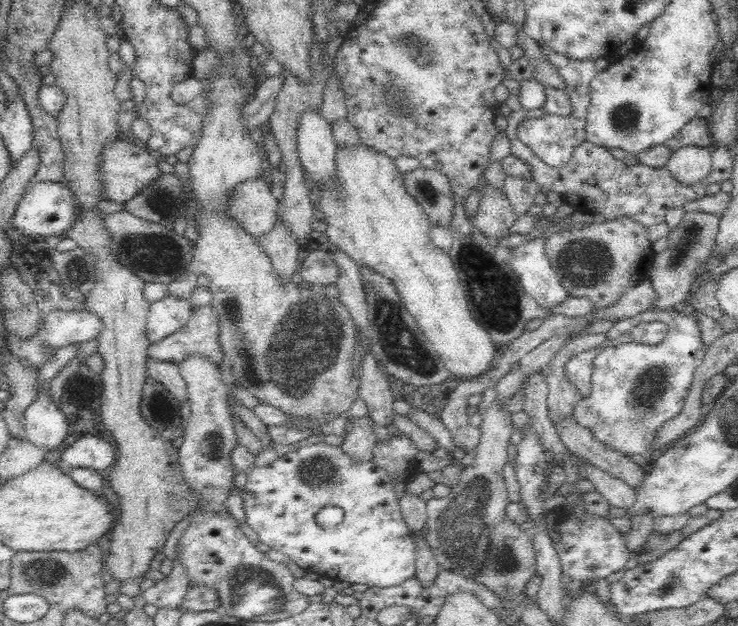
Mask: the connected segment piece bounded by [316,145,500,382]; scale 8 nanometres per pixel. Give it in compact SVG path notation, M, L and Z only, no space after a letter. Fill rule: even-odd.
M360 145L356 150L337 148L337 177L339 191L322 191L320 205L316 204L319 217L328 223L323 240L329 246L337 247L359 264L376 270L393 282L402 304L414 317L420 330L436 350L440 360L444 362L453 380L467 381L479 379L497 363L500 349L497 348L490 335L484 330L469 311L466 293L462 288L457 270L454 268L449 253L441 251L431 239L431 226L428 218L416 200L406 191L400 173L394 161L368 146Z

